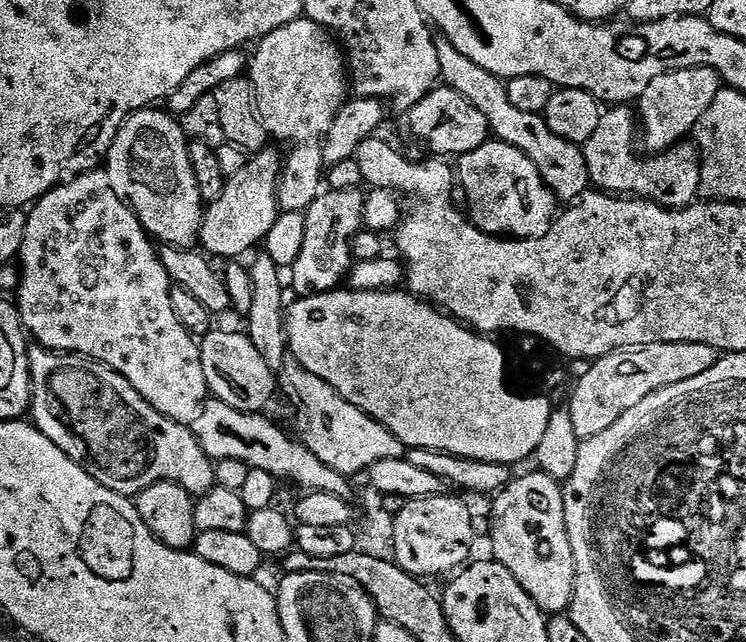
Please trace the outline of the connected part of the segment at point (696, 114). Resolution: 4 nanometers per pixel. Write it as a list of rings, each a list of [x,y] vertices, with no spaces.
[[[687,68],[686,70],[674,70],[673,72],[667,72],[662,74],[662,78],[654,78],[654,82],[650,82],[650,86],[646,86],[646,90],[641,94],[638,107],[638,124],[642,129],[642,136],[644,132],[644,144],[648,147],[647,151],[652,154],[659,154],[661,152],[667,152],[669,148],[675,148],[677,144],[681,143],[685,138],[691,137],[696,130],[696,123],[698,118],[702,118],[702,114],[706,114],[706,110],[710,110],[710,102],[714,102],[714,98],[718,98],[720,89],[722,87],[722,81],[720,75],[718,75],[712,68]]]

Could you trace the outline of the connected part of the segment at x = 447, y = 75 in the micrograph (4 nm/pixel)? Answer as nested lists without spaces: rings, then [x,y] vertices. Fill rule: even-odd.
[[[440,42],[437,43],[436,49],[440,63],[440,80],[447,87],[453,88],[462,98],[466,98],[470,106],[474,106],[482,113],[495,139],[522,150],[522,154],[526,154],[526,158],[530,158],[530,162],[538,166],[546,186],[556,195],[557,201],[575,202],[589,191],[590,181],[581,145],[563,140],[554,134],[541,113],[527,113],[518,110],[507,97],[507,83],[500,77],[490,74],[490,70],[482,70],[482,66],[470,62],[466,54],[458,54],[454,46]]]

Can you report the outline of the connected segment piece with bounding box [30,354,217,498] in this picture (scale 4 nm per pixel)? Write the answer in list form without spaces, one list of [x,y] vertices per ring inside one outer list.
[[[54,354],[54,370],[50,368],[50,372],[44,376],[46,380],[40,380],[42,384],[32,384],[33,403],[30,409],[30,416],[38,416],[39,422],[42,422],[52,434],[54,438],[60,442],[58,450],[64,449],[66,446],[66,455],[74,462],[78,462],[78,466],[82,466],[90,474],[90,478],[94,478],[102,486],[106,486],[110,490],[114,490],[118,494],[134,498],[142,490],[146,490],[155,484],[177,484],[185,488],[194,498],[201,498],[217,487],[216,483],[216,464],[202,450],[202,446],[198,442],[198,438],[193,435],[191,427],[179,424],[176,420],[166,418],[157,408],[152,408],[143,398],[136,393],[134,386],[130,386],[130,382],[126,378],[122,378],[117,372],[109,372],[103,366],[92,367],[86,370],[86,362],[82,366],[78,366],[78,362],[74,362],[74,354]]]

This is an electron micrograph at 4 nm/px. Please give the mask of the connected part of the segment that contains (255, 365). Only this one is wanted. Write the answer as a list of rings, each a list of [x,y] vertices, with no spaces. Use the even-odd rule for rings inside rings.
[[[243,331],[240,332],[212,332],[205,340],[199,341],[200,361],[206,378],[206,386],[209,393],[219,403],[230,406],[239,412],[263,413],[264,407],[272,400],[272,391],[274,393],[277,391],[278,380],[272,368],[266,364],[266,359],[262,358],[262,354],[255,349],[254,342]]]

